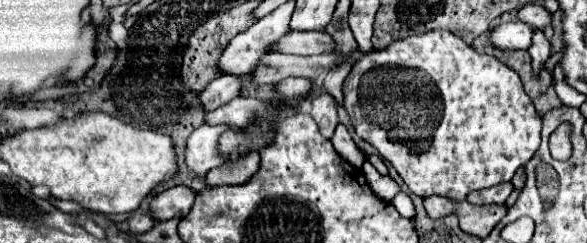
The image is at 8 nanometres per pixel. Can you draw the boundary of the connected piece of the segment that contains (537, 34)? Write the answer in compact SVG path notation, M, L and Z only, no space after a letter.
M534 30L534 36L532 36L532 46L528 48L528 52L532 54L532 66L534 66L534 72L540 70L540 66L548 60L550 56L550 42L546 40L544 32L542 30Z

